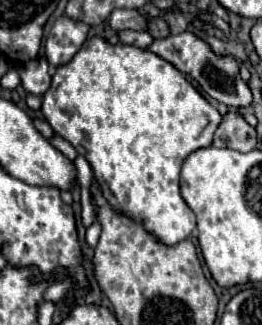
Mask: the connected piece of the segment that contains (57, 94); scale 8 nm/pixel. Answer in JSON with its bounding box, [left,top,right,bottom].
[41,37,221,245]

